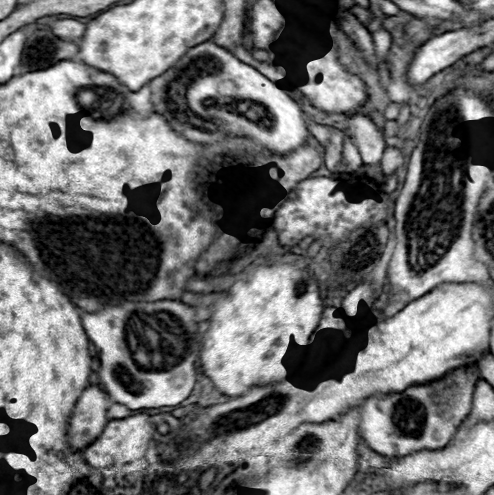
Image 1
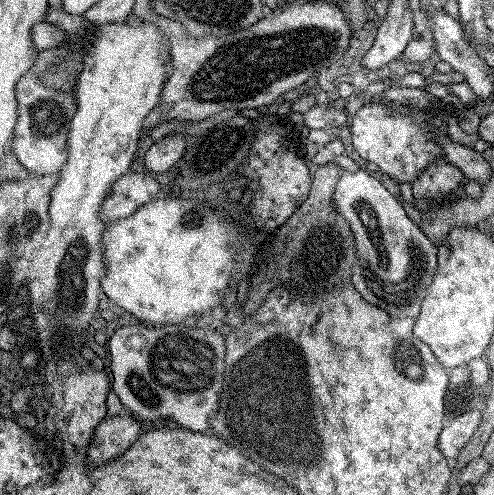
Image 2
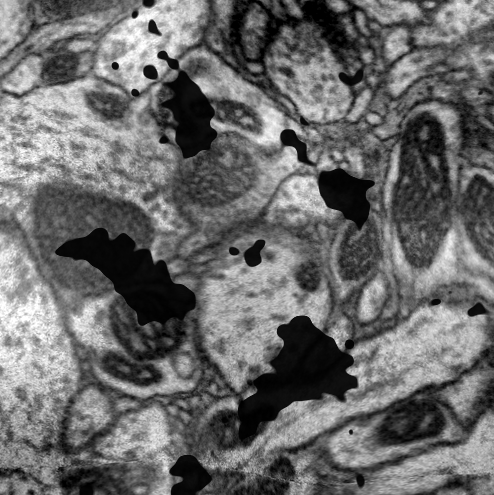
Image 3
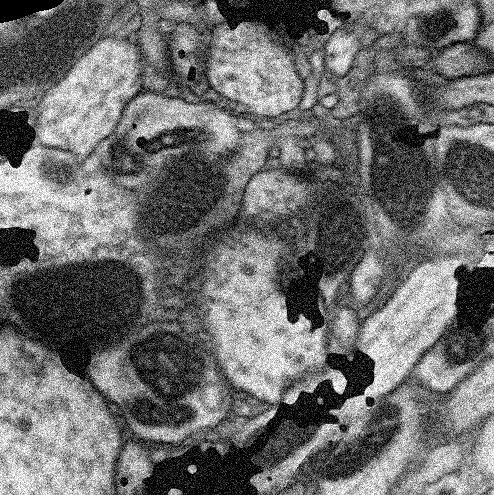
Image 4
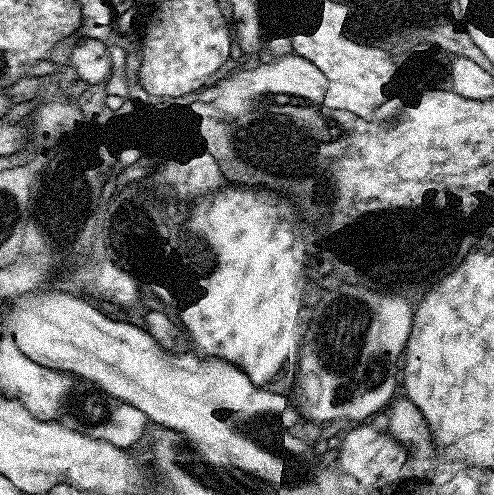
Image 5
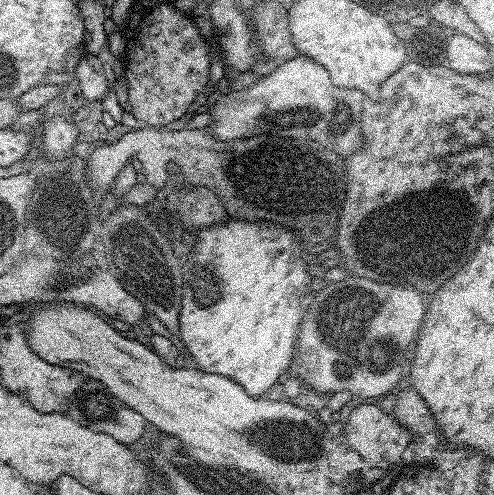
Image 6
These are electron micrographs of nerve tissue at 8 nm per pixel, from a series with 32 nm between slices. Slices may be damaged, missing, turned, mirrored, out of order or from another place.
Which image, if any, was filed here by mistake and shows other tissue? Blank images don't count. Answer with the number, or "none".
none

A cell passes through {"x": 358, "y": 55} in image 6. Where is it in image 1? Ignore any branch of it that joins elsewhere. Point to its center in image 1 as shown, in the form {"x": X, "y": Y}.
{"x": 133, "y": 41}

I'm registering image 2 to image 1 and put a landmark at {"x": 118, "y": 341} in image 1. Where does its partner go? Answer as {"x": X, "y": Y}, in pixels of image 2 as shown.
{"x": 181, "y": 399}

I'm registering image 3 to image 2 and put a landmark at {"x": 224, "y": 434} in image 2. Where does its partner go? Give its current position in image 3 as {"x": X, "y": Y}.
{"x": 61, "y": 300}

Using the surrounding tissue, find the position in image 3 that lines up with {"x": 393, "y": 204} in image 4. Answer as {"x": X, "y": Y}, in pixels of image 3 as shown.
{"x": 408, "y": 229}

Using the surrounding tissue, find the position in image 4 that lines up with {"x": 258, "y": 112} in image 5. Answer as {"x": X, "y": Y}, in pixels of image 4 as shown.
{"x": 195, "y": 150}

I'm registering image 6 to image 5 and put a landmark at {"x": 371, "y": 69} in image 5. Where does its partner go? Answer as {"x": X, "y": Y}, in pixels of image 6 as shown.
{"x": 375, "y": 37}

